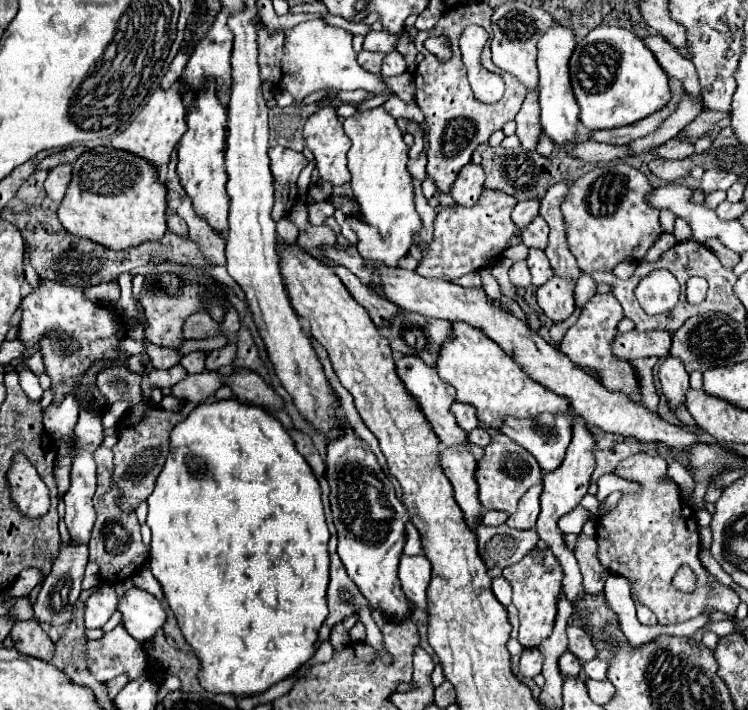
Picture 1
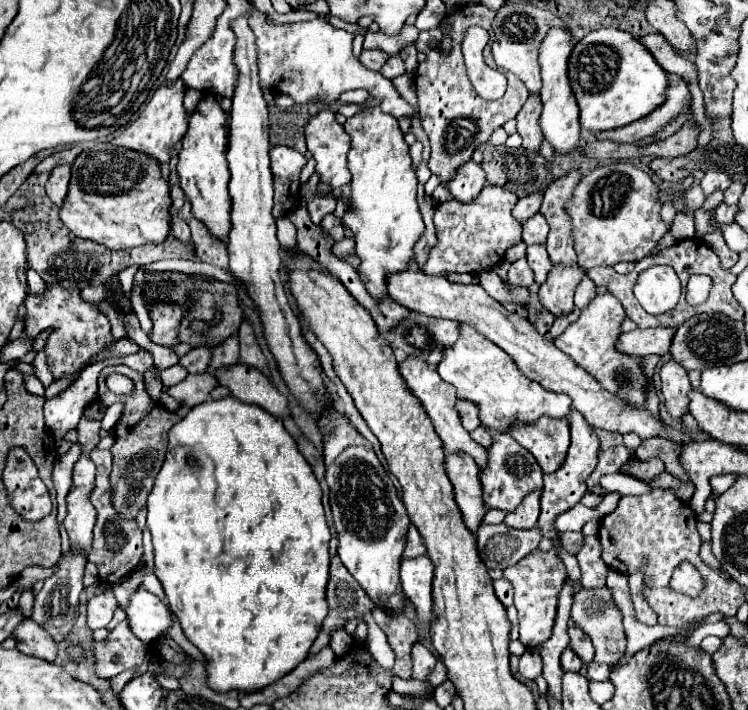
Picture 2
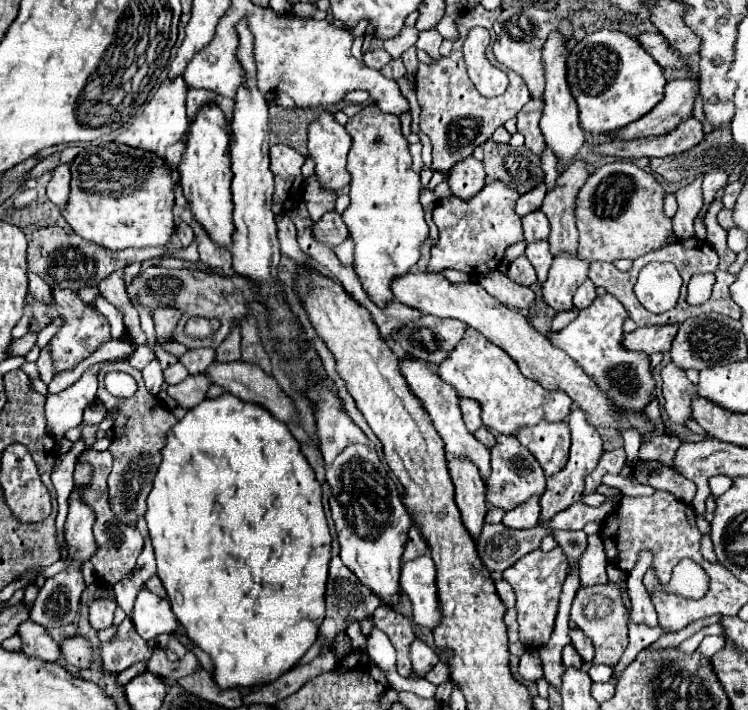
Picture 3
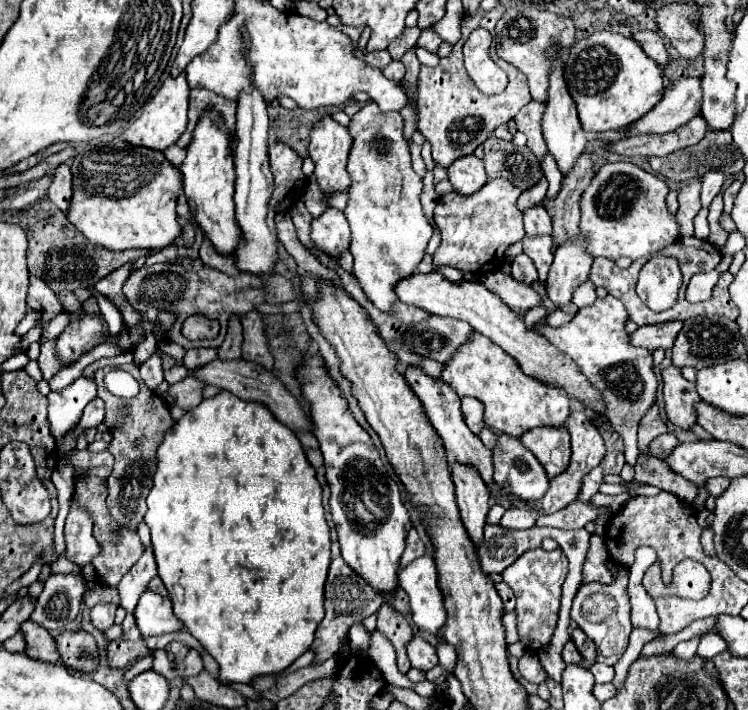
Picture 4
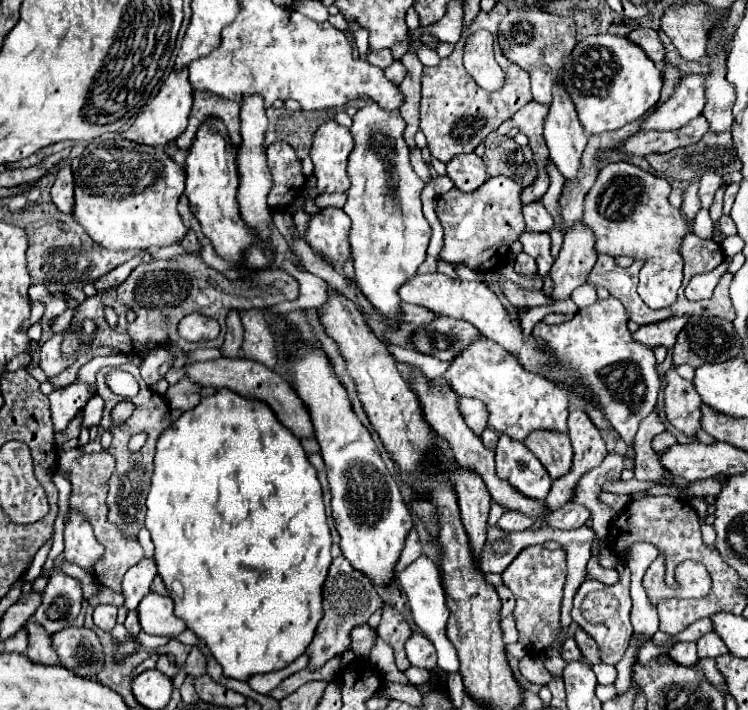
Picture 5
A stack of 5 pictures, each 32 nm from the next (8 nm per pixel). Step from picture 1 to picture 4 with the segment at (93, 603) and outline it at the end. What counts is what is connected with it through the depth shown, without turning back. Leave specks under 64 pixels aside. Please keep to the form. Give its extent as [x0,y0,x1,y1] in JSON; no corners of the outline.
[92,604,116,630]

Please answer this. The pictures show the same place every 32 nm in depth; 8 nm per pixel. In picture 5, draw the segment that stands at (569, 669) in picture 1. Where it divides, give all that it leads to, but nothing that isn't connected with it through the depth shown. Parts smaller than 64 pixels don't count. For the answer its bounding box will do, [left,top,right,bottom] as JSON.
[562,636,582,662]

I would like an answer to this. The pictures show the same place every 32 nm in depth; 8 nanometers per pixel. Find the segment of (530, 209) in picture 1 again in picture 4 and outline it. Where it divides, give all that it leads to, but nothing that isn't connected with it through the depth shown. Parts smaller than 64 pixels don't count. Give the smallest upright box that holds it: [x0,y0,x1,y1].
[518,178,548,210]

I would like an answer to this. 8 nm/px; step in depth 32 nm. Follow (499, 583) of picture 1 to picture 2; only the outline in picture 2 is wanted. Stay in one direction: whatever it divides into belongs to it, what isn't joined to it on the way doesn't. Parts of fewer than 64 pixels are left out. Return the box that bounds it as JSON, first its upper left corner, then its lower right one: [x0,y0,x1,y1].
[494,578,514,608]

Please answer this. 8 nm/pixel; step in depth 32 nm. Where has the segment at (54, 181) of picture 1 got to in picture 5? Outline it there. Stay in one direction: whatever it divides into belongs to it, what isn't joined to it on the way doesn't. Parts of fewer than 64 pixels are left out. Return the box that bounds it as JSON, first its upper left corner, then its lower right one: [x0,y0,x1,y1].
[50,166,74,218]

